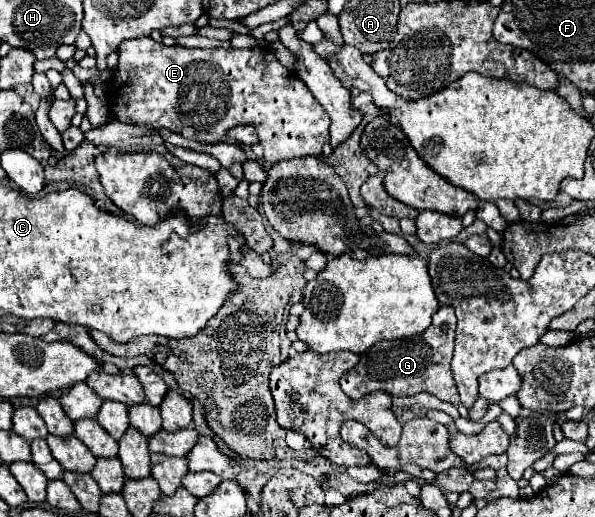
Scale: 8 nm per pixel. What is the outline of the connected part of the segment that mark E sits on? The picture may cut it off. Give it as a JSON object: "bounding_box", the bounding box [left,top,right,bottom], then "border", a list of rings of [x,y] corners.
{"bounding_box":[107,36,329,164],"border":[[[147,36],[131,38],[119,46],[115,82],[109,86],[107,94],[117,120],[135,122],[139,126],[151,124],[153,128],[169,128],[197,142],[223,142],[229,128],[237,124],[251,124],[259,134],[259,144],[263,146],[263,158],[267,164],[321,154],[323,144],[329,142],[329,116],[323,106],[319,106],[305,82],[291,74],[269,48],[183,48],[165,46]]]}

